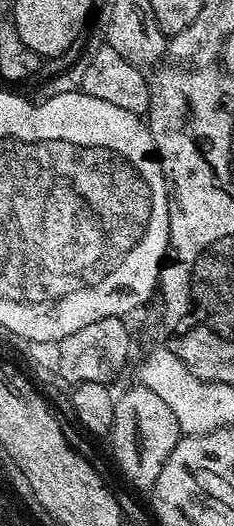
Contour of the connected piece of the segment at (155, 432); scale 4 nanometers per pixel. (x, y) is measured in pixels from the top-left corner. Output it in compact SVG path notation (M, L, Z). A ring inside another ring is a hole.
M133 385L129 391L115 396L114 425L110 432L112 451L116 454L116 463L120 471L136 487L151 487L158 481L158 473L162 473L162 465L174 453L182 432L174 413L166 404L150 393L150 389Z

